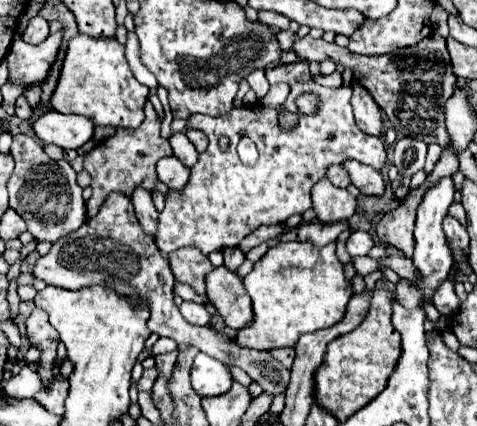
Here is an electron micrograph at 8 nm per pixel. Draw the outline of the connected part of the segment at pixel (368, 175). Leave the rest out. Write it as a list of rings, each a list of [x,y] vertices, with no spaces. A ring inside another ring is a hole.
[[[347,160],[343,166],[347,168],[351,182],[359,188],[363,196],[383,196],[385,182],[377,170],[367,168],[365,164],[357,164],[357,160]]]

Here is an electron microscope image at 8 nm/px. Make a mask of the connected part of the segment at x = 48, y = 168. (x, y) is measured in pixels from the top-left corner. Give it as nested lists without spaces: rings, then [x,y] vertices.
[[[25,134],[13,136],[11,154],[15,158],[15,170],[9,178],[9,206],[27,222],[27,230],[37,240],[55,242],[69,232],[75,232],[85,220],[85,200],[81,196],[81,186],[77,184],[77,174],[67,160],[51,160],[37,140]]]

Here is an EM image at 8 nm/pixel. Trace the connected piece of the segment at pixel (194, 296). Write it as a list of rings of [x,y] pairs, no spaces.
[[[177,284],[177,286],[175,286],[175,294],[179,294],[183,300],[189,300],[189,302],[201,302],[201,304],[207,302],[207,298],[199,296],[199,294],[197,294],[193,288],[189,288],[187,284]]]

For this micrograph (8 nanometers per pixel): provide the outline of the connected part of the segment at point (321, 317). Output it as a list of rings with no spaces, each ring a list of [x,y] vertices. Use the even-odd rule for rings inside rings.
[[[279,242],[269,248],[253,272],[243,278],[247,294],[253,300],[255,320],[237,332],[237,342],[255,350],[289,348],[297,344],[301,334],[339,322],[353,296],[353,286],[345,278],[335,251],[335,242],[321,248],[311,242]]]

